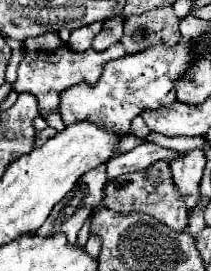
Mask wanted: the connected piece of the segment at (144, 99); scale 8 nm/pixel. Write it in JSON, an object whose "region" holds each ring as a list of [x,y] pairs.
{"region":[[[180,41],[172,49],[166,45],[156,45],[142,53],[110,61],[104,65],[102,77],[96,85],[78,83],[62,93],[60,115],[66,125],[78,121],[90,121],[102,125],[104,129],[110,129],[112,133],[118,133],[120,137],[128,135],[130,121],[136,115],[140,115],[144,109],[162,107],[176,101],[176,89],[174,89],[176,79],[188,71],[192,57],[194,49],[190,47],[190,43]]]}

